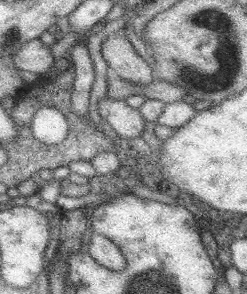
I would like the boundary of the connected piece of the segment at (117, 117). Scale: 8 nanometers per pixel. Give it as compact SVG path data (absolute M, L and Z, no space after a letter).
M106 97L99 102L99 112L101 118L103 118L107 123L115 130L120 138L127 138L129 140L134 138L139 138L143 135L145 131L145 119L138 109L132 109L123 100L111 100Z

